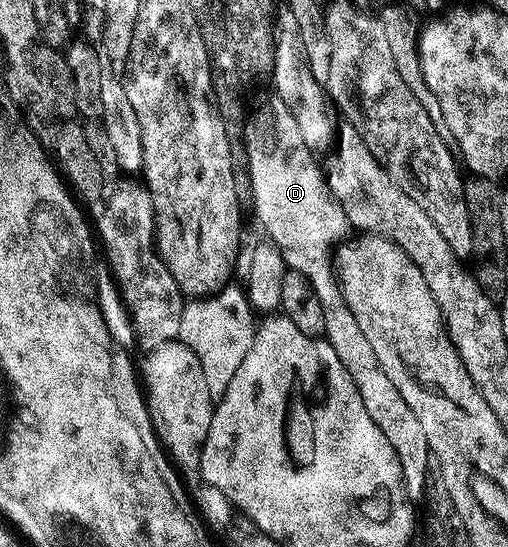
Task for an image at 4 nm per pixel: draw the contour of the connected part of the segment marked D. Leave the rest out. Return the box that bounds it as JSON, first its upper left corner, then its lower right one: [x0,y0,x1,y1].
[245,100,433,504]

